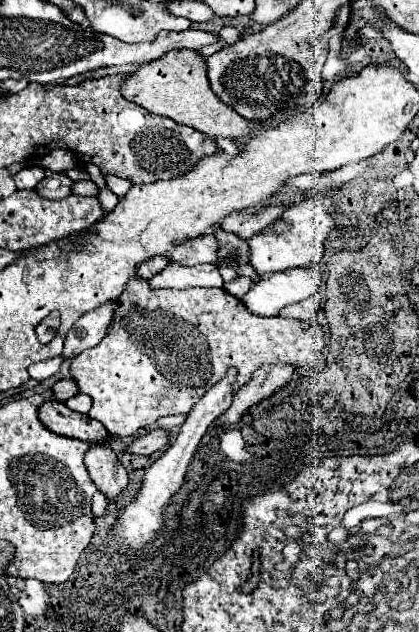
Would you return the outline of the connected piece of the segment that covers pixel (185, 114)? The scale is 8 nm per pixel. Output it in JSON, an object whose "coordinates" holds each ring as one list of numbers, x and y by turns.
{"coordinates":[[172,50,170,54,162,56,160,60,154,60,154,62,148,62,148,64,142,64,138,72,130,74,130,78,126,80,126,84,120,88,122,96,154,114,162,114,162,116,168,116,176,122,182,122,198,132,204,132,208,138,230,138,230,140,236,140,236,138,242,138,242,136,248,136,250,134,250,122,242,116,238,116,230,106,226,106,224,102,220,102,220,98,210,90,210,84,208,84,208,76,206,76,206,60,194,52,194,50]]}

